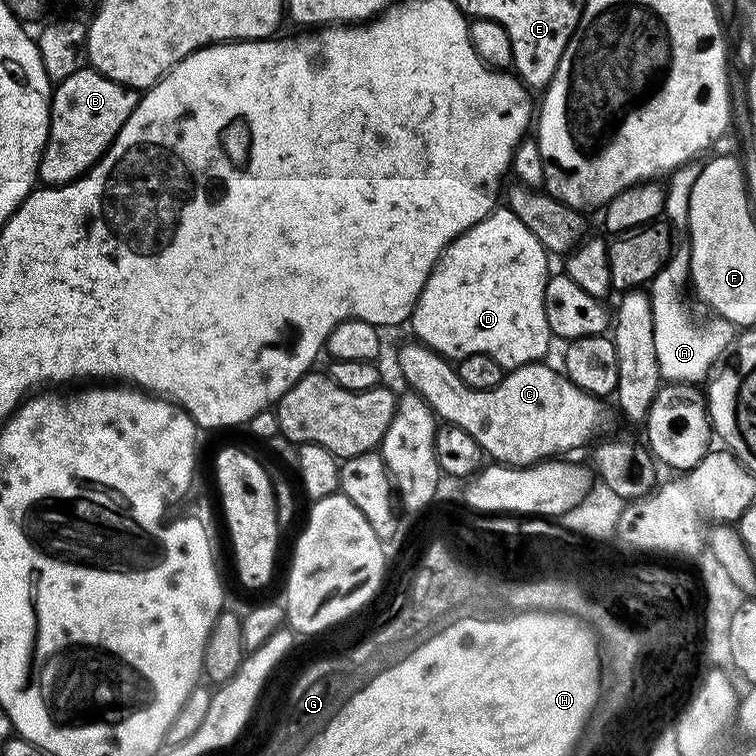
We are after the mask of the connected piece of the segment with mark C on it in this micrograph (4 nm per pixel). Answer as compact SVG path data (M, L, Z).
M411 343L402 345L396 356L405 382L412 387L409 389L414 390L415 395L421 396L441 421L449 425L464 425L466 434L473 436L487 455L495 453L505 460L547 461L557 454L564 454L560 452L568 452L571 448L586 443L600 424L601 401L571 384L563 371L556 369L555 372L548 362L524 364L520 368L513 368L500 379L498 386L490 390L474 390L462 382L459 371L445 357L439 356L435 350L422 343Z

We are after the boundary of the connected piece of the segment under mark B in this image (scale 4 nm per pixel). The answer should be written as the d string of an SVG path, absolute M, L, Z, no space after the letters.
M91 66L79 68L57 83L48 110L48 141L40 159L39 183L59 186L89 172L108 153L122 126L126 126L126 118L135 110L137 99L137 89L122 86Z

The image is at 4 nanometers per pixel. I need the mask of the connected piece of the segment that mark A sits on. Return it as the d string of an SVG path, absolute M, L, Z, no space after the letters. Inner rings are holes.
M677 247L650 282L654 310L654 350L661 377L668 382L696 382L692 380L699 376L707 377L713 371L712 363L724 351L727 353L734 344L734 326L728 320L718 315L704 321L692 317L692 312L684 301L684 287L687 289L689 284L690 252L687 247Z

